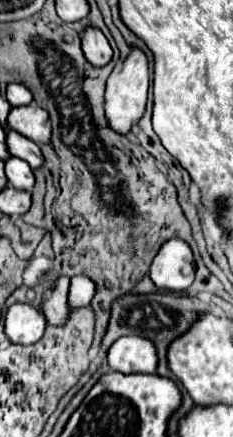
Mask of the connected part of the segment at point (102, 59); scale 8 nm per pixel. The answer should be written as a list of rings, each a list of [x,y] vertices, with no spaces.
[[[87,27],[81,35],[81,43],[83,43],[83,53],[91,65],[103,67],[111,61],[113,49],[107,37],[97,27]]]

